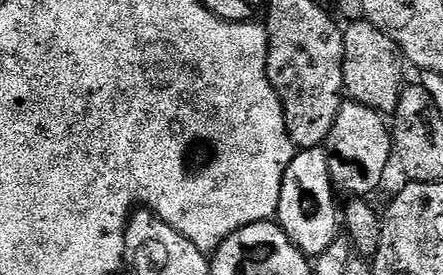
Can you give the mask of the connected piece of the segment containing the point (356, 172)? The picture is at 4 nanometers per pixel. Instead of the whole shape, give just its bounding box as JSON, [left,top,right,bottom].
[325,101,393,196]

